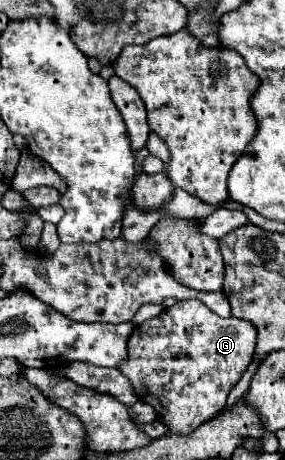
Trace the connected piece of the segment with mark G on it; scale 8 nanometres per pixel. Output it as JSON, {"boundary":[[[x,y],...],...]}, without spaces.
{"boundary":[[[192,298],[180,300],[172,308],[166,308],[160,316],[136,326],[128,340],[128,358],[116,368],[126,374],[136,390],[136,396],[156,410],[156,416],[168,428],[168,434],[186,436],[202,422],[212,420],[226,406],[228,392],[242,378],[254,356],[254,346],[256,330],[250,322],[236,320],[234,316],[220,318],[200,300]]]}

